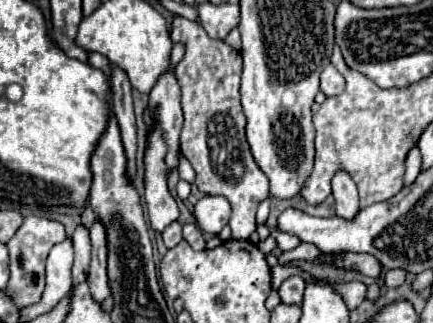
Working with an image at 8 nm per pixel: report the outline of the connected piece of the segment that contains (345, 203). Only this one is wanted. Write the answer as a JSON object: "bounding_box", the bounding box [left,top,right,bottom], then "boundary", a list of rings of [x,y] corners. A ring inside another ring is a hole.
{"bounding_box":[332,169,358,219],"boundary":[[[340,169],[332,179],[332,195],[336,199],[336,215],[344,219],[352,219],[358,213],[358,191],[352,177]]]}

